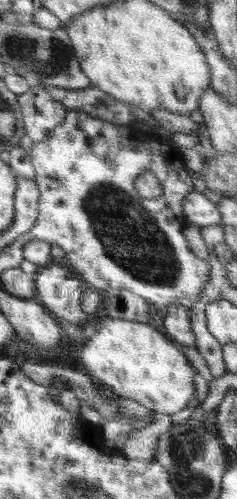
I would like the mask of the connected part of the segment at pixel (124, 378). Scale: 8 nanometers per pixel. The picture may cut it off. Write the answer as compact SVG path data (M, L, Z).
M120 318L95 321L96 333L87 338L78 359L82 369L110 393L161 414L182 411L196 395L194 368L163 331L150 324Z

